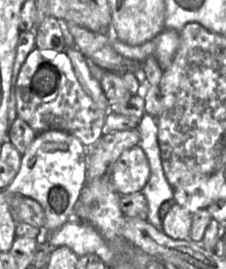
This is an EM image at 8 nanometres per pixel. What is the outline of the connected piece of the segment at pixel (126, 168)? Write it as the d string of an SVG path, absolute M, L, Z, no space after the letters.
M139 146L124 150L111 174L111 182L120 195L139 192L143 189L150 177L148 159Z

